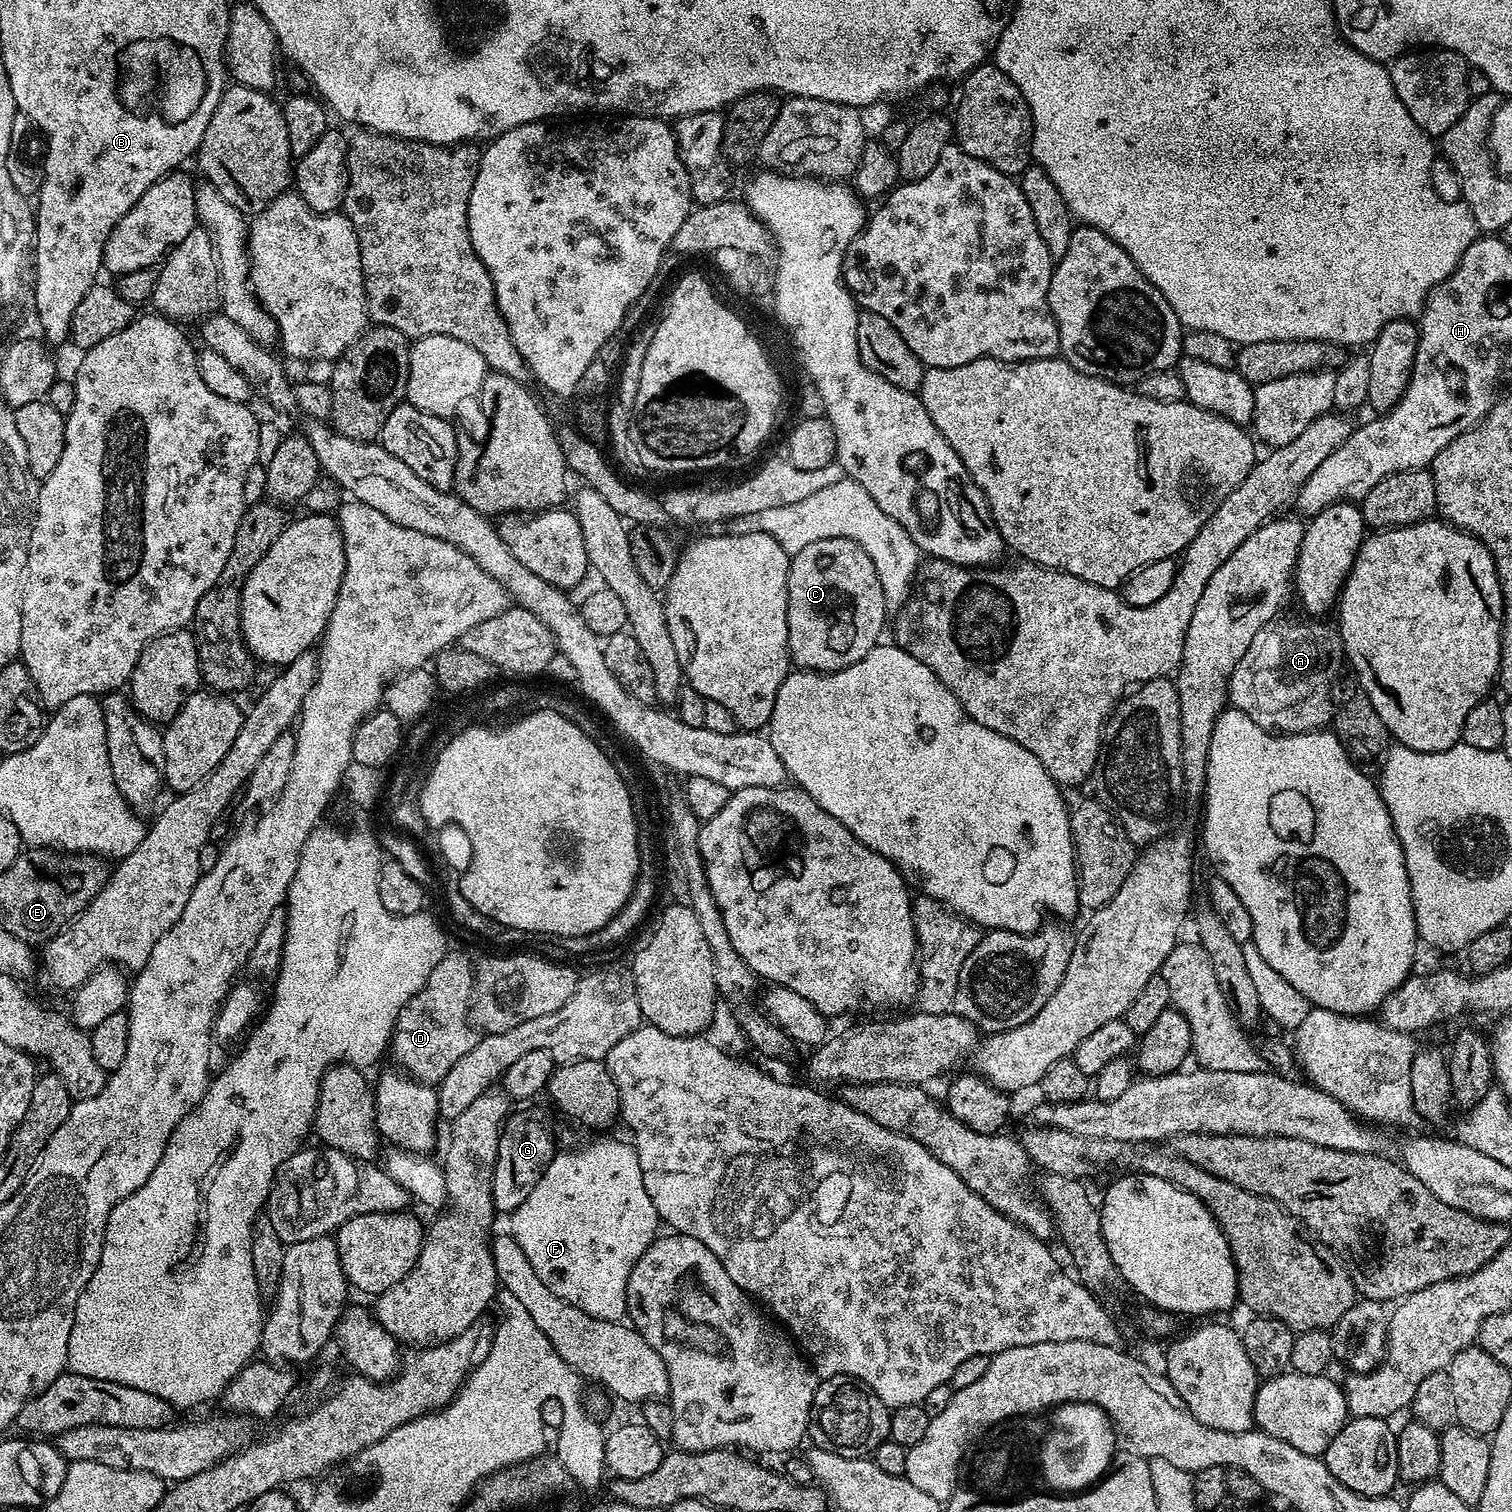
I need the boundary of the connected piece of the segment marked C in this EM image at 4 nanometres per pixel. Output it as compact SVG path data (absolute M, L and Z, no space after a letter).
M822 538L821 540L810 542L810 546L798 550L791 557L788 566L788 655L791 663L797 669L805 672L837 672L862 658L866 658L866 654L870 654L870 650L881 643L882 636L880 636L880 631L883 628L885 631L886 628L884 612L886 613L886 605L882 594L882 582L878 582L878 574L874 570L874 562L870 562L870 557L867 556L866 550L862 550L862 546L858 546L852 540L847 538Z

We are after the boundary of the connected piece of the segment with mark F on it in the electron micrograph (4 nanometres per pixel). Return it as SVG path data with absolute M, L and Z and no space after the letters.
M598 1140L580 1150L563 1152L552 1157L533 1193L511 1213L508 1230L529 1258L535 1274L554 1294L591 1317L618 1322L627 1317L630 1274L655 1240L660 1219L654 1202L646 1194L642 1168L631 1143Z

